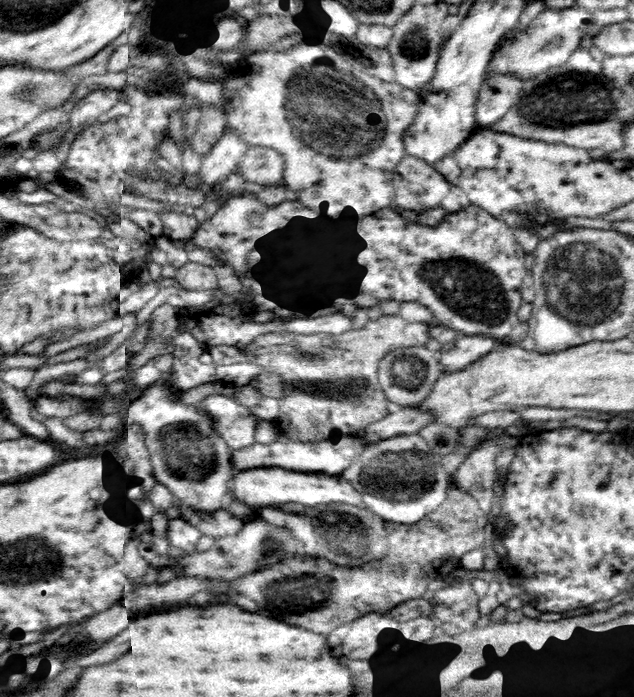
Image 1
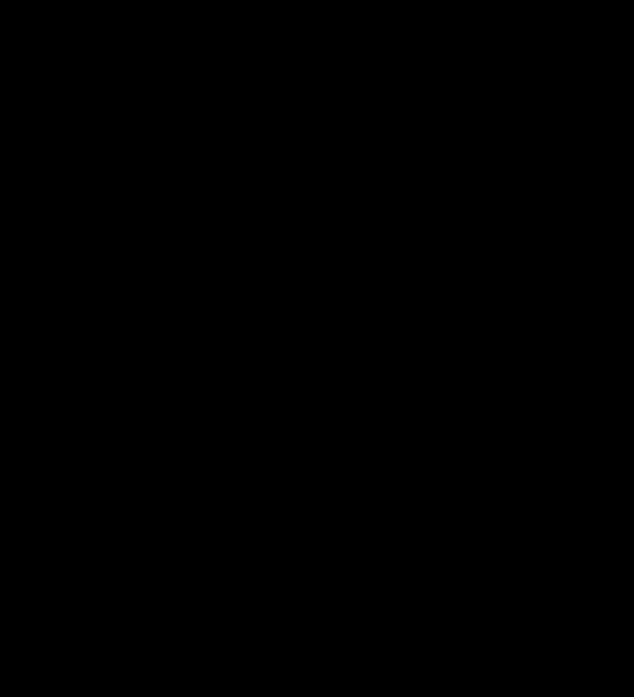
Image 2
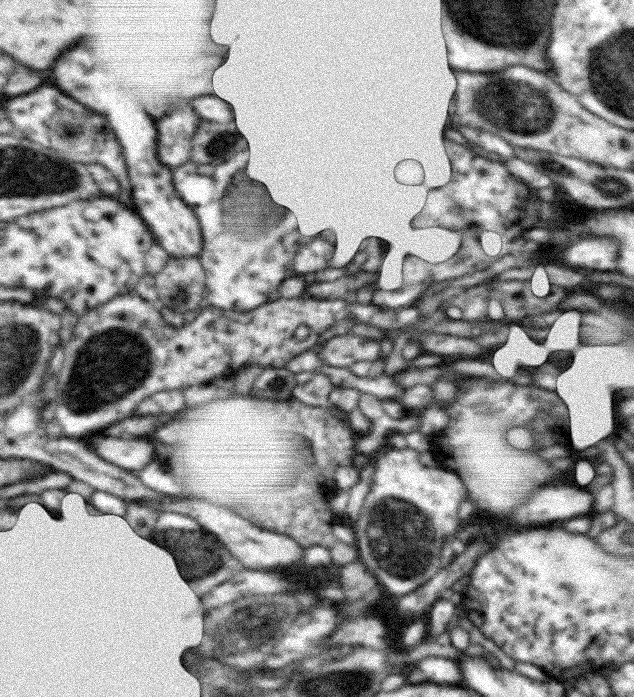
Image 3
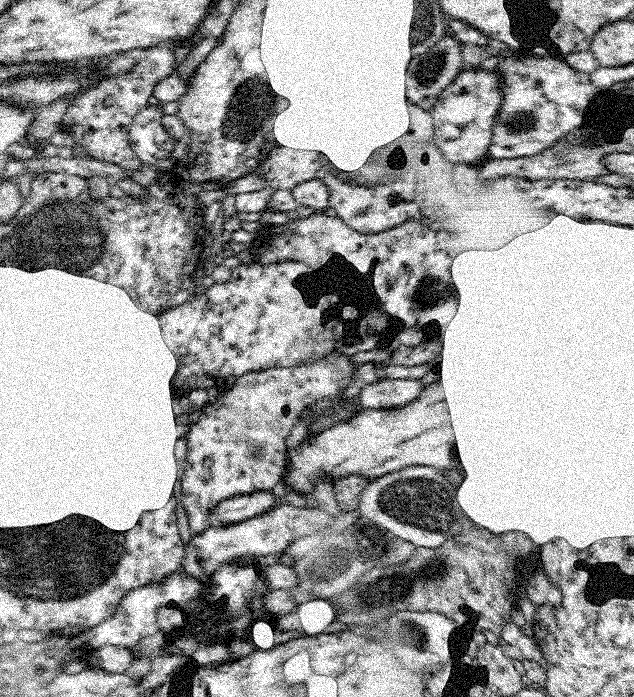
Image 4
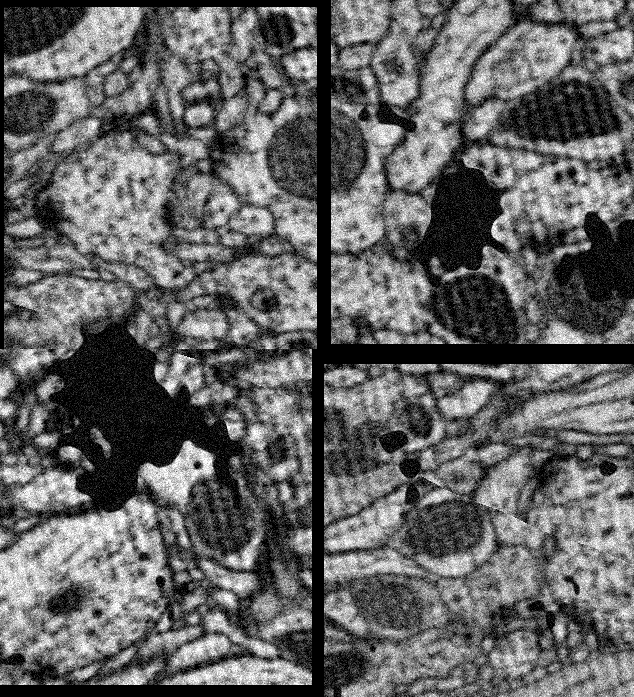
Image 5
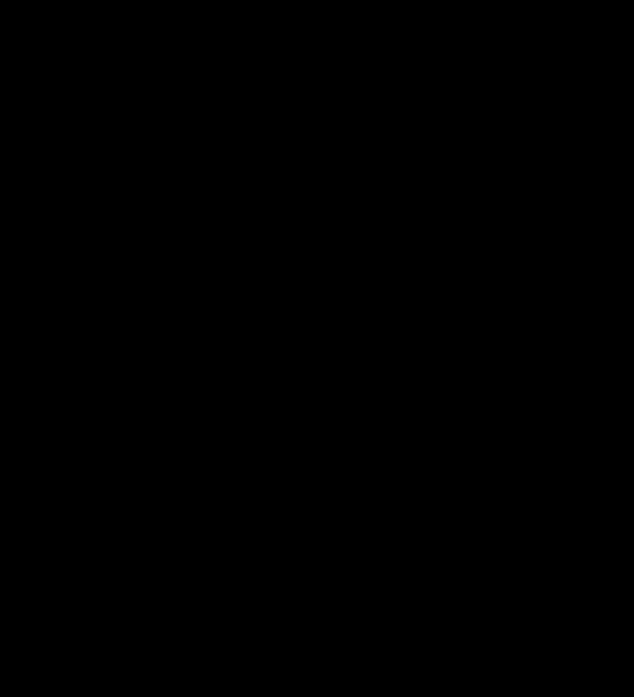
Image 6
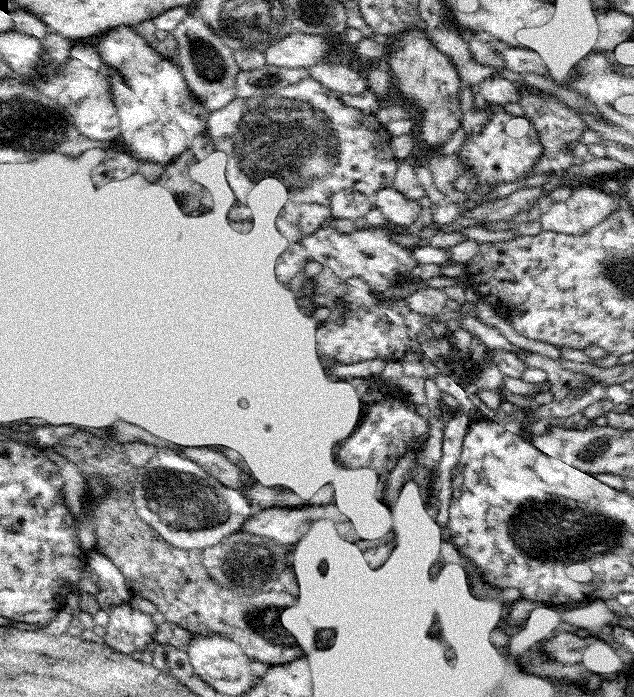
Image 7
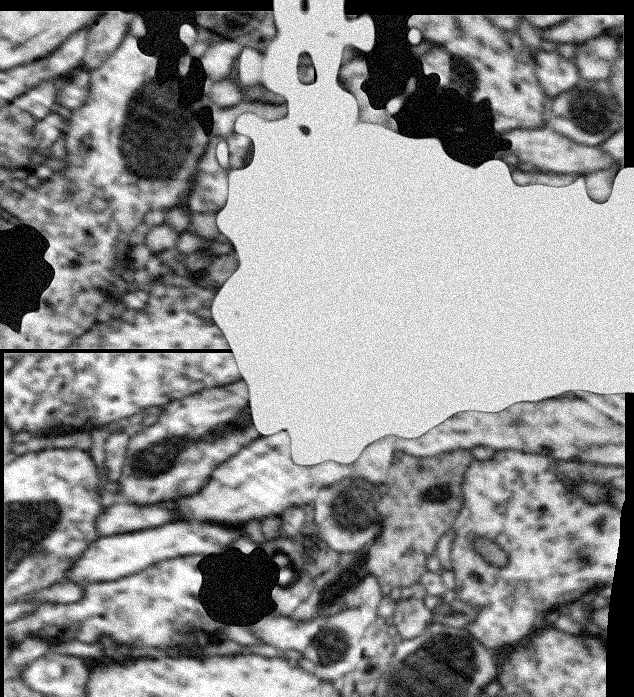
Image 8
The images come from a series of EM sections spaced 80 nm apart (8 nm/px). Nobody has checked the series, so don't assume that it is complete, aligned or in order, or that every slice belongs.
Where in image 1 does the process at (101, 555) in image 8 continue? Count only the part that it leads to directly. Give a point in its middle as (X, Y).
(266, 485)

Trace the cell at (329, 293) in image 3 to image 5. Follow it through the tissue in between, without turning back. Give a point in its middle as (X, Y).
(195, 252)

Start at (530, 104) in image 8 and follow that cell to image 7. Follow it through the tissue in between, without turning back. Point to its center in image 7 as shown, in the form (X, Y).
(71, 74)

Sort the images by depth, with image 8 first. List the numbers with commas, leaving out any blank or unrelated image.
8, 4, 7, 1, 5, 3

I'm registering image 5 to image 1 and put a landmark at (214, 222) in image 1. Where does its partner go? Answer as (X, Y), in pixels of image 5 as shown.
(215, 268)

